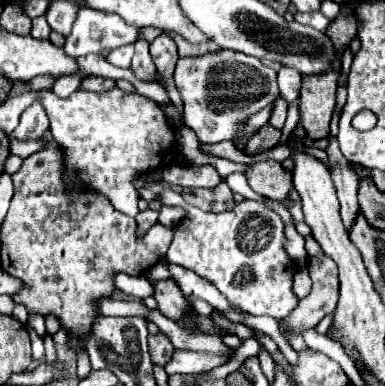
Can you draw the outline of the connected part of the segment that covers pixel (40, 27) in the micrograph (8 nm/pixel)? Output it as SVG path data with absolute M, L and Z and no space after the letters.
M44 16L34 18L34 26L32 26L32 36L34 36L34 38L48 38L50 32L52 32L52 30L50 30L50 26L48 26L48 22L46 22Z

